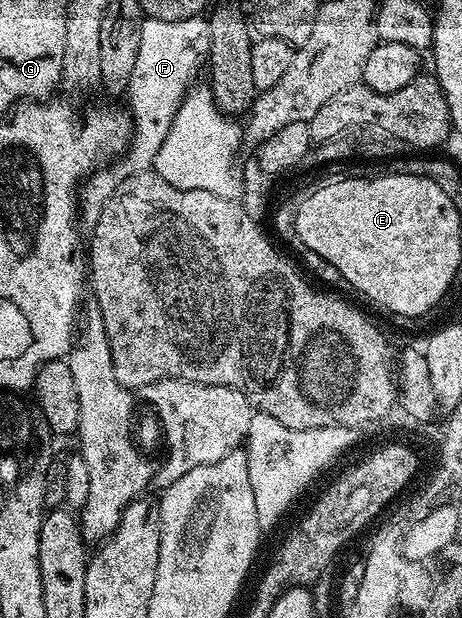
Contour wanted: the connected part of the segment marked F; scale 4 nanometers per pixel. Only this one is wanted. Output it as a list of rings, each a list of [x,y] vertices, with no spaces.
[[[203,16],[181,21],[150,17],[142,23],[138,56],[126,94],[126,108],[132,118],[132,140],[126,152],[113,160],[116,161],[113,165],[105,164],[97,168],[81,184],[78,190],[78,217],[85,230],[91,231],[96,226],[98,215],[102,215],[102,207],[106,207],[106,199],[114,195],[114,187],[118,187],[122,179],[135,173],[147,173],[155,166],[158,147],[162,147],[178,107],[197,80],[195,77],[205,68],[209,51],[210,27]]]

